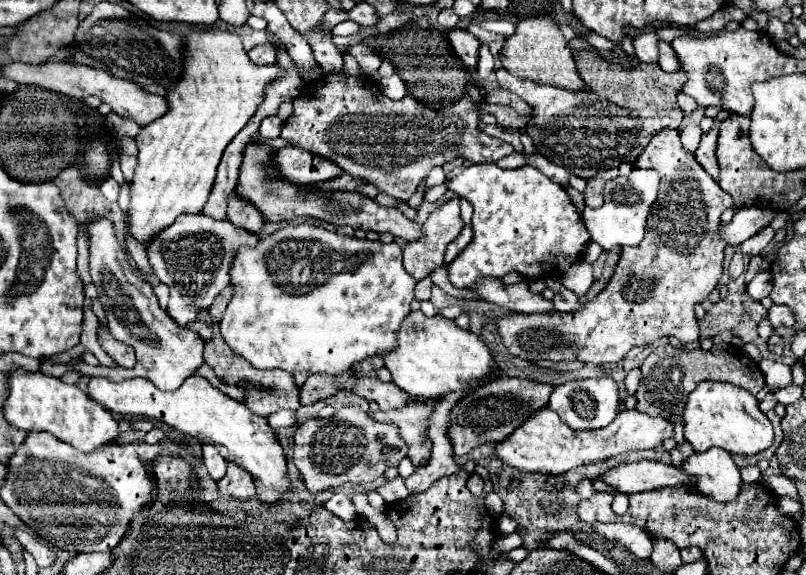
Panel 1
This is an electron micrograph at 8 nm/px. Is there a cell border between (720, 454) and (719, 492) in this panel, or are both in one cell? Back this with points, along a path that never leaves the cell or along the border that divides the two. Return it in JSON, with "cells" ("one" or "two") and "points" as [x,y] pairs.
{"cells":"one","points":[[722,473]]}

